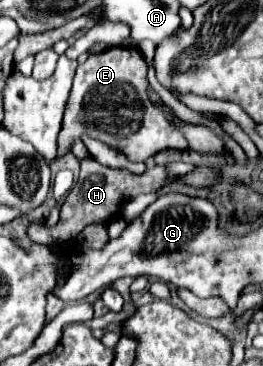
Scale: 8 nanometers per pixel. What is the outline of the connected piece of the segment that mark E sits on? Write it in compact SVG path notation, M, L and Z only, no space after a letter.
M112 46L100 54L92 54L92 56L88 56L88 60L84 64L78 64L72 92L68 96L68 102L66 102L62 130L58 134L56 160L70 154L76 136L82 136L82 134L90 134L94 138L100 138L106 146L124 154L130 162L144 162L146 158L154 156L162 148L186 148L188 146L186 138L170 126L166 114L148 100L148 96L146 96L146 84L148 84L146 82L146 68L148 66L142 60L140 52L136 52L136 48L120 48L120 46Z

